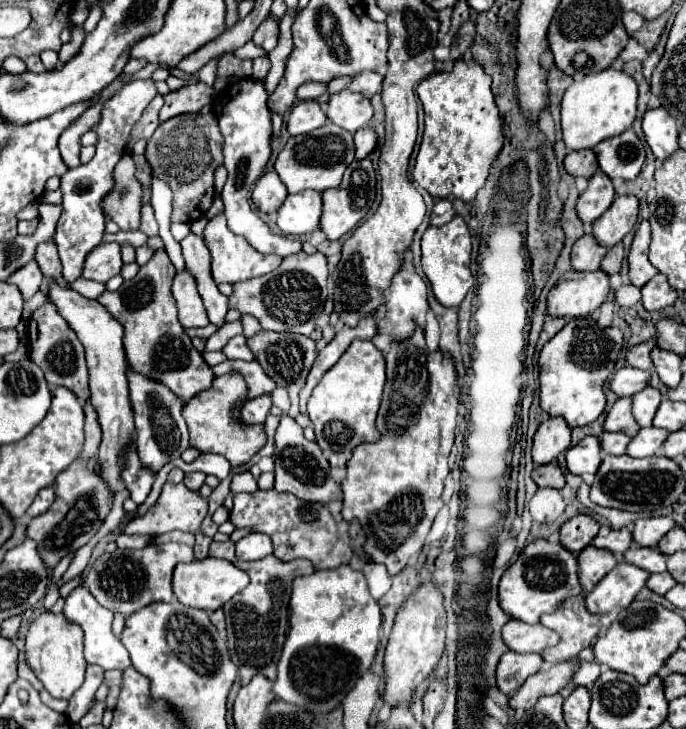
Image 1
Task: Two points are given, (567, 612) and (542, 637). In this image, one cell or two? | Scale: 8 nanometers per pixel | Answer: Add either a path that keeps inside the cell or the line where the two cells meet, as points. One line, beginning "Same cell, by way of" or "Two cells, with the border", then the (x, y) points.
Two cells, with the border (540, 623), (554, 630), (559, 634), (560, 638), (559, 643), (555, 647), (547, 648), (542, 655)

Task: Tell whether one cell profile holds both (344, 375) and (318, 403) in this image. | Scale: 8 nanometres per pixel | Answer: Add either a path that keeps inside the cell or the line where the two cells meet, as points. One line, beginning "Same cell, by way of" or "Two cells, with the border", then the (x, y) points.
Same cell, by way of (331, 390)

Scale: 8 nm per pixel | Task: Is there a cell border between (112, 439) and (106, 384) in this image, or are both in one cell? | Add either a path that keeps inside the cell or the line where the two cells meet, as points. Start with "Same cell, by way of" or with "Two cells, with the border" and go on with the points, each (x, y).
Same cell, by way of (109, 437)

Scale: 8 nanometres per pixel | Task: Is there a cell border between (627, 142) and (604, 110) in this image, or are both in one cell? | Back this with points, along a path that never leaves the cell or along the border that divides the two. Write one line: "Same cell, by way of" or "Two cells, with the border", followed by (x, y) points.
Two cells, with the border (593, 149), (599, 142), (603, 142), (607, 138), (614, 138), (625, 132), (625, 130), (632, 128)

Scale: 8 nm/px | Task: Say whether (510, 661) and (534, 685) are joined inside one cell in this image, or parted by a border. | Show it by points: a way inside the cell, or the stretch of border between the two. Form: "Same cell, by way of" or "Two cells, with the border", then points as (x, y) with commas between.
Two cells, with the border (509, 697), (519, 689), (519, 686), (523, 685), (523, 682), (529, 676), (539, 672), (545, 666)

